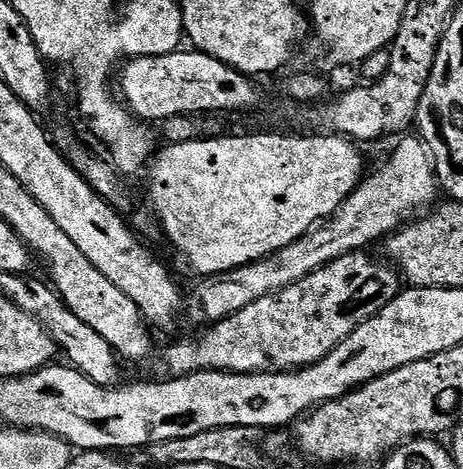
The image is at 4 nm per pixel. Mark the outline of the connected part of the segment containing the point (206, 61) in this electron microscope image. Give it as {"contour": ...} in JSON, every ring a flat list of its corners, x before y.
{"contour":[[183,52,137,57,122,66,118,78,123,88,121,97,126,108,138,120,156,123,167,121,170,117,183,117,186,113,223,113,226,109,251,109,258,103,259,93,248,74,237,72,207,53]]}

